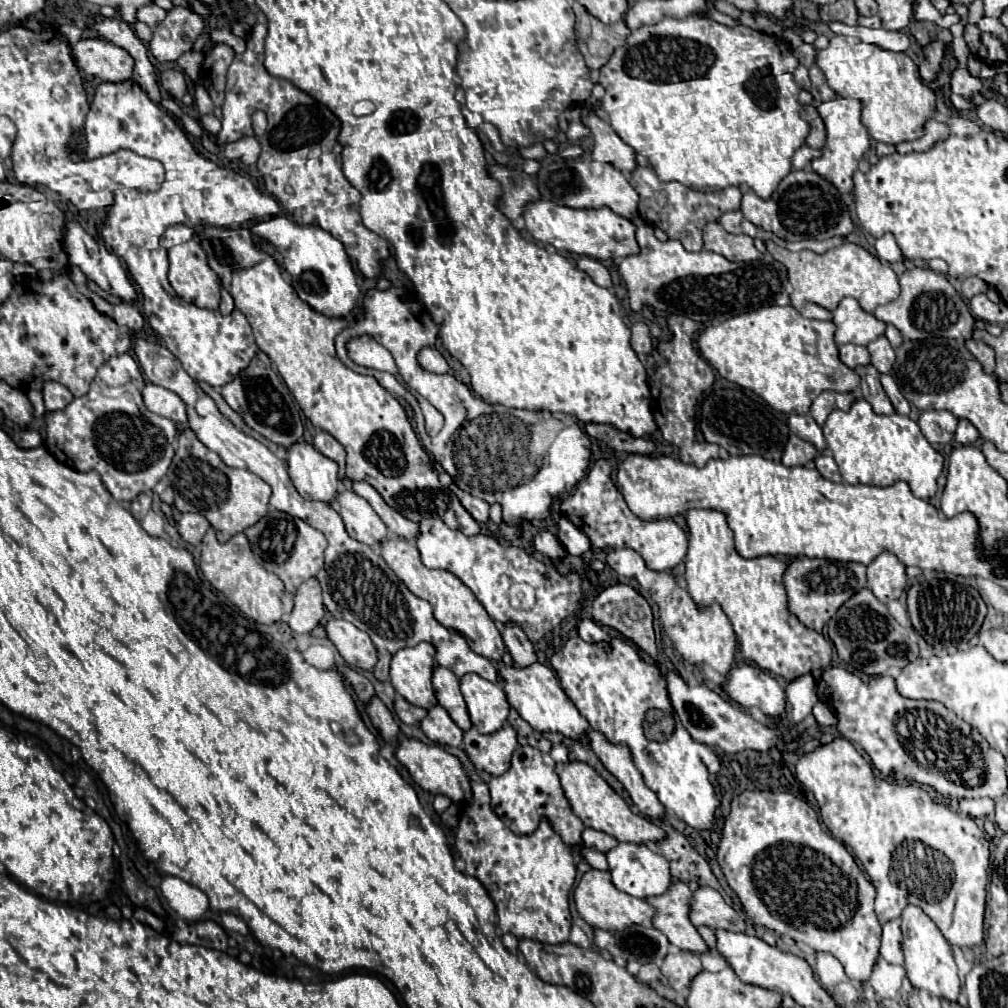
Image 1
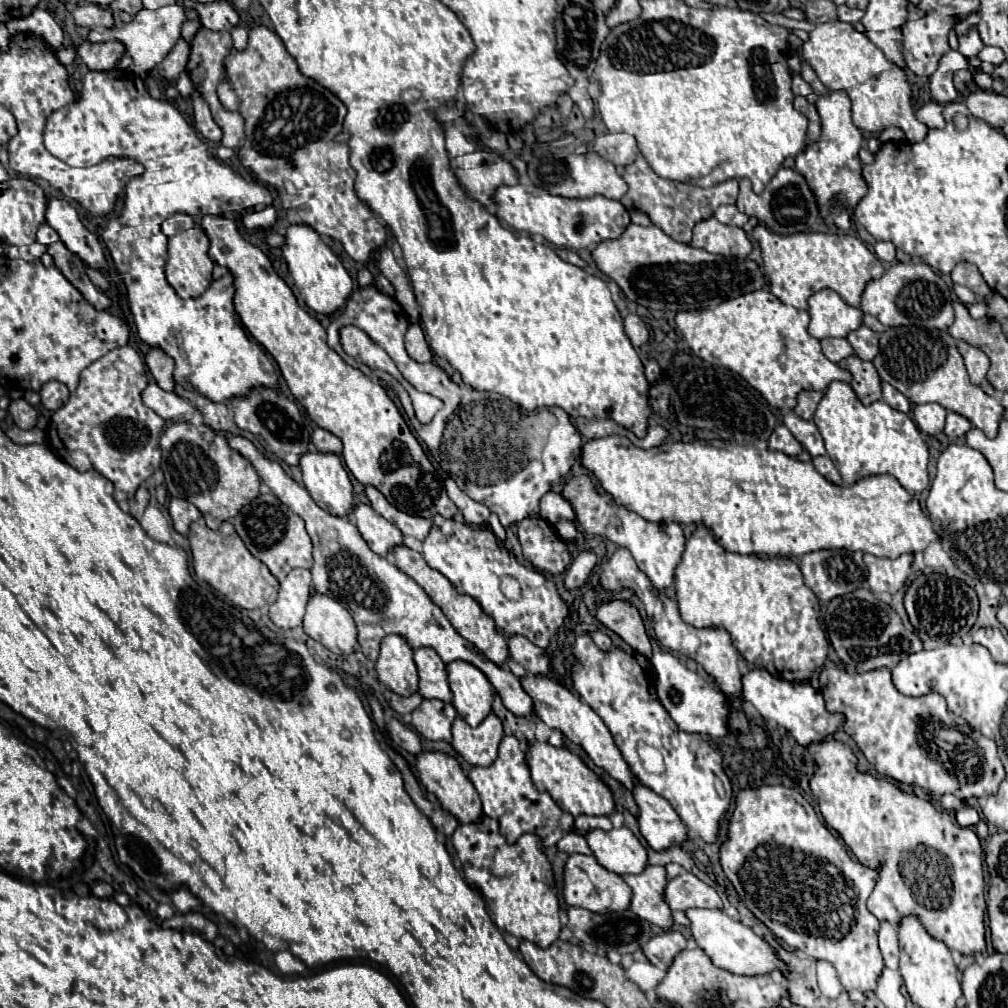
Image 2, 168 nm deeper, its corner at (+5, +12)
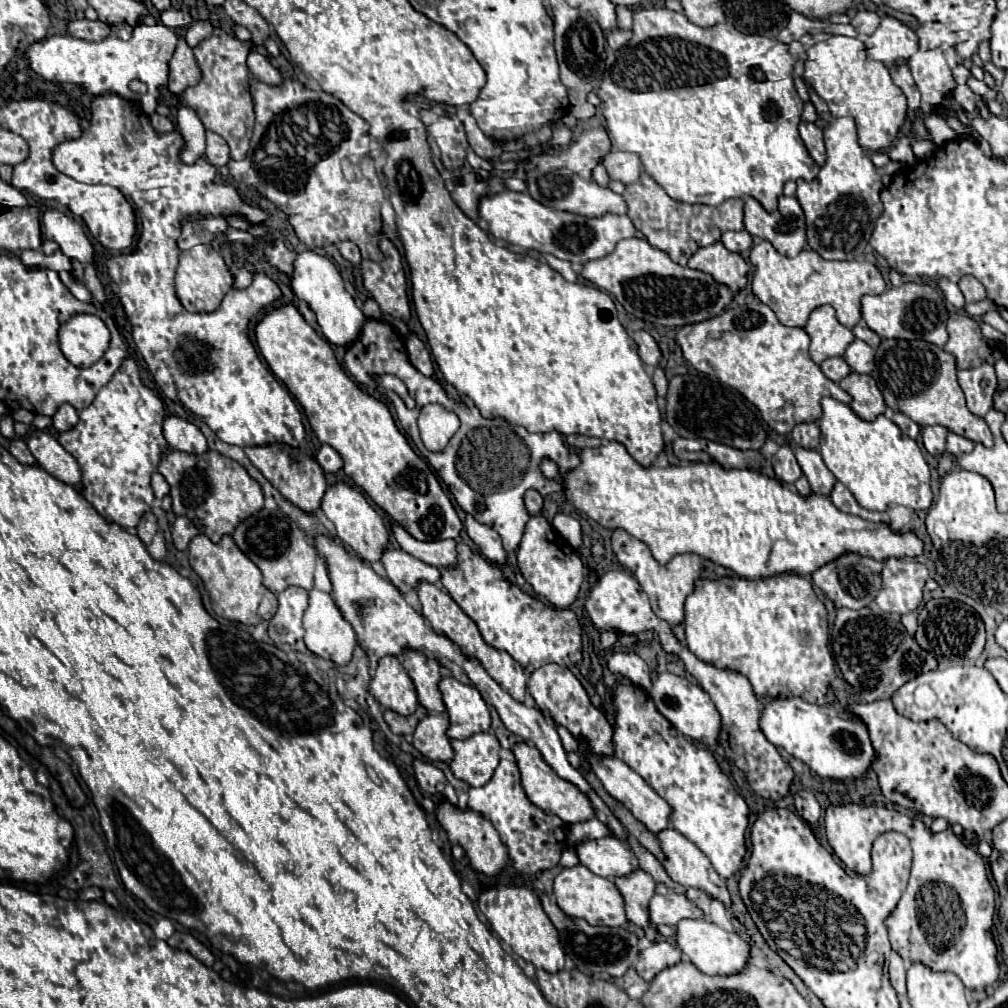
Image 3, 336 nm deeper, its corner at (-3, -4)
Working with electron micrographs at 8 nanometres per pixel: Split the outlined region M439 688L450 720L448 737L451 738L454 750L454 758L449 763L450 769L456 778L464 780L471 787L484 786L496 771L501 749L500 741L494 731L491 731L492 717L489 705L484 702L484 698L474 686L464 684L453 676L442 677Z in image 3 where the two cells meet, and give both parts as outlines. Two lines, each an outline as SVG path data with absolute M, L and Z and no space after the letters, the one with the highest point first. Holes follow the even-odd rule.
M446 676L442 677L439 688L450 720L448 737L467 740L475 734L491 731L489 705L474 686Z
M494 731L475 734L467 740L451 739L454 758L449 763L454 776L471 787L488 784L500 762L500 741Z

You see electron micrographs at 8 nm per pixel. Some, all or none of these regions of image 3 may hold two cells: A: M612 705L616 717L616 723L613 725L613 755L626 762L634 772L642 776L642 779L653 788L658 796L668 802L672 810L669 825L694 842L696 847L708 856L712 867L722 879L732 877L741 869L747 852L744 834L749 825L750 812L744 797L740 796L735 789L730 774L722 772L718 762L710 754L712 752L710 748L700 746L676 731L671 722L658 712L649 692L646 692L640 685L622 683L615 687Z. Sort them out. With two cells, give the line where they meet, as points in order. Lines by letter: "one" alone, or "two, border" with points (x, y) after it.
A: one

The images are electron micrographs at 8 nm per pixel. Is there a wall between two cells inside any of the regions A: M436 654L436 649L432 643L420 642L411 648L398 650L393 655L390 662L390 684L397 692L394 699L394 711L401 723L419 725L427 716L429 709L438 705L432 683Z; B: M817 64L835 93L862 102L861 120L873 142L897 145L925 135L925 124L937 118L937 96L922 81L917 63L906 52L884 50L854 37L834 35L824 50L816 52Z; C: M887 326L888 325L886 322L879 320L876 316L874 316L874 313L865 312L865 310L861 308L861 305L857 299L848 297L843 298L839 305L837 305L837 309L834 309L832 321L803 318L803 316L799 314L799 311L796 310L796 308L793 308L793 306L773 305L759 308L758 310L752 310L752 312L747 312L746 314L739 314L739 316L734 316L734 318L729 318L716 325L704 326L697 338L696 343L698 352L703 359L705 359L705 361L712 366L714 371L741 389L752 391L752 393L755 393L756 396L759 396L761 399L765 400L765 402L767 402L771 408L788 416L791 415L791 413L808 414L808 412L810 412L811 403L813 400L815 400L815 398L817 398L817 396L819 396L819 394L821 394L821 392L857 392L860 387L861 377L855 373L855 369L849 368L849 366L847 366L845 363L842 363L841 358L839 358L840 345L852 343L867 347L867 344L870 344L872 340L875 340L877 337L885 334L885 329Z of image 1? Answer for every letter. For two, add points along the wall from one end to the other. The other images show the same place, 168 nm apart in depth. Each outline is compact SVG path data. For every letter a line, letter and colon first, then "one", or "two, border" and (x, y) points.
A: two, border (397, 693), (414, 705), (428, 710)
B: one
C: two, border (833, 321), (836, 327), (833, 338), (839, 345)

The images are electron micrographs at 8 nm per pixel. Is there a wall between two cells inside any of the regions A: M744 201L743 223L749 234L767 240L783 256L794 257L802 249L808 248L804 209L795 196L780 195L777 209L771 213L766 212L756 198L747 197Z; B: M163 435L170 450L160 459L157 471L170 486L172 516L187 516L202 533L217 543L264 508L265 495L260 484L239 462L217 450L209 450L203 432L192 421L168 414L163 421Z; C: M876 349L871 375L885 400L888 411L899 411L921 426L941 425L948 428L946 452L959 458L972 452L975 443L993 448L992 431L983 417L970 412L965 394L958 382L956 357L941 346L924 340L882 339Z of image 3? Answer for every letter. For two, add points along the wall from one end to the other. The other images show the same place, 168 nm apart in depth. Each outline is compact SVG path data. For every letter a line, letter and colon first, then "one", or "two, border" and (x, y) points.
A: one
B: two, border (170, 449), (180, 449), (189, 453), (202, 453), (208, 450)
C: two, border (949, 432), (953, 431), (963, 435), (974, 443)

